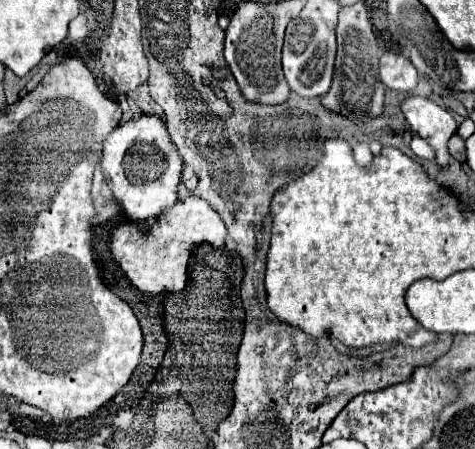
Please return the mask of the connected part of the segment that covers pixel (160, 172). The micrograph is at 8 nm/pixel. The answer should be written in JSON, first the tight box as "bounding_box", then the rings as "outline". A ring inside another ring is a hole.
{"bounding_box":[101,113,183,221],"outline":[[[143,113],[139,119],[131,119],[117,127],[103,143],[101,167],[115,201],[119,203],[123,215],[131,221],[145,221],[147,217],[155,217],[177,201],[183,161],[171,143],[167,127],[159,115]]]}

